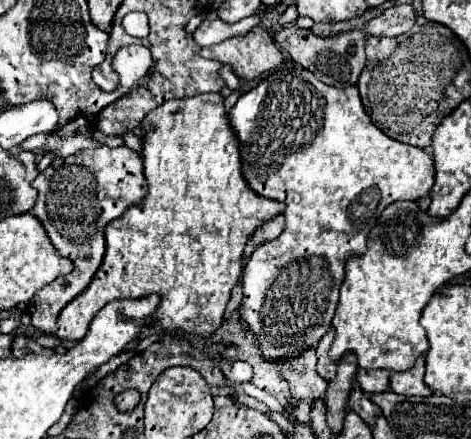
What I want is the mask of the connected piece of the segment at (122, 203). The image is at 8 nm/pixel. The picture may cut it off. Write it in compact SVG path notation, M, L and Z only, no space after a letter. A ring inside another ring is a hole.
M98 144L98 148L80 150L68 158L56 158L34 178L32 186L38 190L38 200L32 214L46 228L58 254L68 256L74 262L70 274L56 278L56 282L44 286L44 290L36 292L32 302L28 302L28 314L36 328L46 334L56 334L60 310L88 286L104 258L104 226L118 218L128 206L138 204L146 194L142 172L144 166L138 152L128 146L108 148L106 144Z

